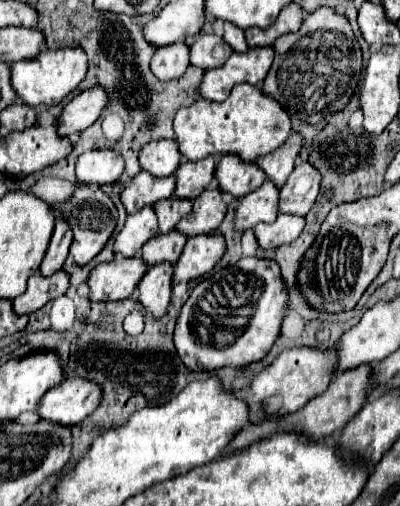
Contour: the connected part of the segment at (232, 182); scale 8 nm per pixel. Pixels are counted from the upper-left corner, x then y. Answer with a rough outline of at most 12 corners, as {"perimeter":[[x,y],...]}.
{"perimeter":[[225,154],[215,168],[219,188],[235,198],[257,190],[257,162]]}

